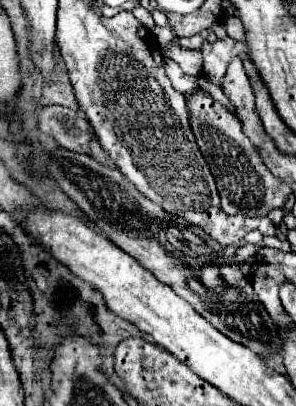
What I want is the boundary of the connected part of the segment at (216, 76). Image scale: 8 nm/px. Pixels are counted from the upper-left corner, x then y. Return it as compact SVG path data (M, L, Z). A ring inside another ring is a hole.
M204 61L204 67L202 67L204 77L206 77L206 79L210 79L212 83L216 83L216 85L220 87L220 85L222 85L222 81L224 81L226 63L228 63L228 61Z

